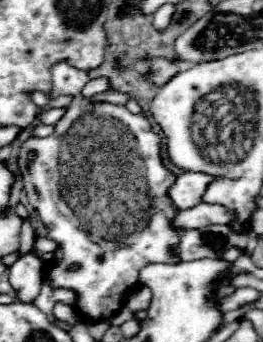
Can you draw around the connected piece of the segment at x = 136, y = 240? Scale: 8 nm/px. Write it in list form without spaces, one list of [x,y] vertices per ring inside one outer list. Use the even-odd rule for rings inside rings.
[[[67,63],[53,67],[51,97],[73,95],[67,113],[57,121],[55,133],[45,139],[29,139],[21,145],[19,169],[23,173],[23,185],[29,195],[29,203],[37,209],[39,219],[47,229],[47,237],[63,247],[63,257],[51,263],[45,271],[45,279],[53,289],[75,291],[77,299],[73,309],[85,321],[105,321],[111,313],[117,313],[127,297],[139,285],[139,271],[149,263],[179,263],[179,241],[185,229],[171,225],[177,209],[169,197],[171,185],[177,181],[161,159],[161,137],[151,129],[151,123],[143,115],[133,115],[127,107],[111,103],[89,103],[81,97],[81,89],[87,83],[87,73],[77,71]],[[71,265],[79,265],[77,271]]]

